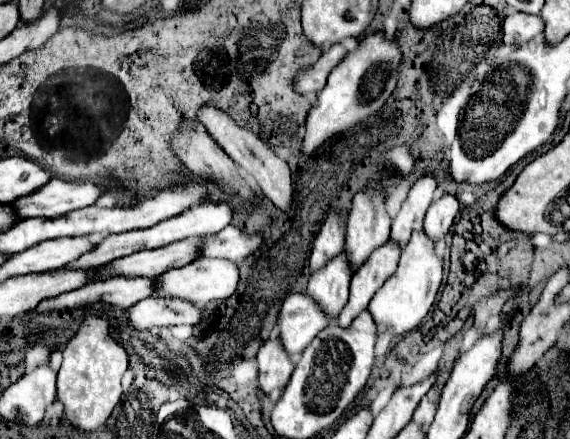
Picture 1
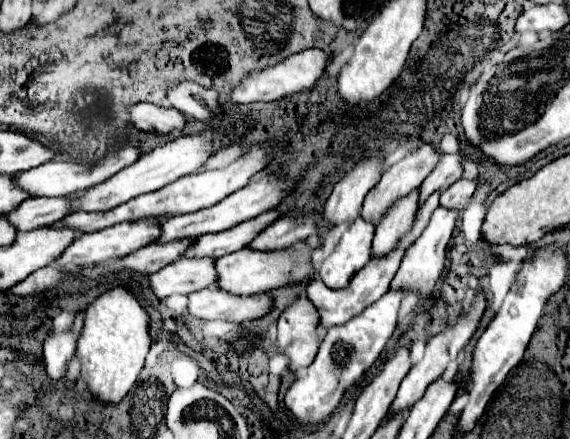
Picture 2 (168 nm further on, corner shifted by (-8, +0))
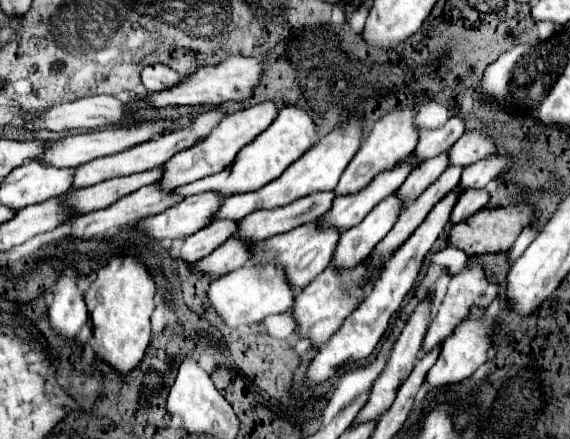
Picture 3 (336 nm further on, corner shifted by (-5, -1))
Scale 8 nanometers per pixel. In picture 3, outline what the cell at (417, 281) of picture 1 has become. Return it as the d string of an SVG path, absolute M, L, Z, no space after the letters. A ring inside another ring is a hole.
M467 190L463 192L453 210L451 210L451 216L449 216L449 222L445 226L445 230L451 230L451 226L459 224L459 222L465 222L469 216L473 216L475 212L479 212L481 208L485 208L489 202L489 192L487 190Z

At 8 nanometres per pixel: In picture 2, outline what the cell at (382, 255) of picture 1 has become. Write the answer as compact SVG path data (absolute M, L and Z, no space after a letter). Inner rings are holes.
M414 189L410 197L402 197L402 201L390 205L386 217L382 217L380 225L376 227L372 253L384 255L392 251L398 245L398 241L410 231L416 211L418 211L418 189Z

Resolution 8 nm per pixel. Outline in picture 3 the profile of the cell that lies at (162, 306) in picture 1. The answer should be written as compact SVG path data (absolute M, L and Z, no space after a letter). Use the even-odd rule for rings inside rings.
M251 264L243 266L223 278L211 282L207 290L209 306L223 318L223 322L231 328L247 326L263 322L271 314L289 312L293 306L295 290L285 282L283 272L275 264Z

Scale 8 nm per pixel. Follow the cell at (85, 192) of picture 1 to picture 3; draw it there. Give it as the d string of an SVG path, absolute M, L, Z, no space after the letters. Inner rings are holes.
M263 102L263 104L257 104L257 106L249 106L245 110L233 112L233 114L225 114L223 120L219 122L219 126L215 126L205 138L197 140L191 148L181 150L171 160L167 160L165 164L159 166L163 170L163 176L157 182L159 188L161 190L173 190L175 186L183 186L183 184L195 182L199 178L217 174L219 170L223 170L225 166L229 166L233 162L233 158L237 156L237 152L245 144L255 140L275 120L277 112L279 110L277 110L277 106L273 102Z

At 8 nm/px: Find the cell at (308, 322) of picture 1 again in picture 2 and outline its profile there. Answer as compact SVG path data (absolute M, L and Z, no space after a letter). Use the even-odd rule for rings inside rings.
M442 191L432 193L432 195L424 201L424 205L418 209L416 219L414 219L414 225L412 225L410 233L406 233L406 237L400 241L398 249L392 249L390 253L386 253L386 257L374 257L374 255L372 255L370 261L360 269L360 273L356 273L356 275L352 277L352 281L350 281L350 285L348 285L346 289L330 289L330 287L322 285L320 279L312 281L312 283L306 287L308 299L310 299L310 301L314 303L314 307L320 311L320 325L324 325L324 327L342 325L342 323L346 323L348 319L356 317L358 313L362 313L362 309L366 309L370 303L378 301L378 297L382 297L382 293L388 291L388 285L390 285L392 277L396 275L396 271L398 271L398 267L400 267L400 261L402 261L406 249L414 243L414 237L418 237L418 233L422 233L422 229L426 229L426 221L430 219L432 211L438 207L440 193L442 193Z

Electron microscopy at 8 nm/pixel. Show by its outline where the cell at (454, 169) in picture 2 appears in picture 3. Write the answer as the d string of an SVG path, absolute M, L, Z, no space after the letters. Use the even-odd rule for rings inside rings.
M471 130L471 132L465 132L459 138L459 142L455 142L455 146L447 152L447 156L449 156L449 166L467 168L493 152L495 152L493 140L479 130Z

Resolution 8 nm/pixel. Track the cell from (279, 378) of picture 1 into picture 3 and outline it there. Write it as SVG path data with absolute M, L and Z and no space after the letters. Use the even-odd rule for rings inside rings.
M363 262L359 264L359 268L355 268L351 272L343 272L341 276L339 276L339 270L325 268L307 288L297 292L291 314L297 324L299 338L307 340L311 344L311 348L319 348L321 344L325 344L331 338L331 334L343 324L343 320L351 314L351 310L355 310L355 306L363 300L365 290L355 292L355 288L351 286L351 278L355 278L355 274L359 274L359 270L363 270Z

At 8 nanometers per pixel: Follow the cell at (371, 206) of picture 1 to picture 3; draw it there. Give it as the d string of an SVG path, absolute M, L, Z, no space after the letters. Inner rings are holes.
M451 118L443 128L437 130L427 130L419 134L419 142L415 146L415 150L411 152L411 156L421 164L429 158L439 156L441 152L447 152L465 132L463 120L459 118Z

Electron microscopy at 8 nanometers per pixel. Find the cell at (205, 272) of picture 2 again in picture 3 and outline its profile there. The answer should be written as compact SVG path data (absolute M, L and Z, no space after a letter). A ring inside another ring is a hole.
M223 242L219 248L215 248L211 254L199 258L197 262L189 264L189 272L203 274L211 280L229 274L241 266L245 266L251 258L249 246L245 242Z

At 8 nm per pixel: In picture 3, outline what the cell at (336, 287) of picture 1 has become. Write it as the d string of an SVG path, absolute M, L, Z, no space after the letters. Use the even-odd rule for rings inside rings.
M395 194L379 202L363 222L341 232L329 266L335 270L353 270L355 266L359 266L359 262L363 262L363 258L367 258L367 254L371 252L371 246L383 240L391 230L399 212L401 204Z

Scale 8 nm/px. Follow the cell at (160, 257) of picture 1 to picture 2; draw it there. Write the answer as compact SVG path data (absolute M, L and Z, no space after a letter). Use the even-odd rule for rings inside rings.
M276 209L266 211L254 219L248 219L244 223L238 223L236 227L228 229L228 231L220 231L220 233L208 233L202 235L190 249L188 249L188 257L224 257L226 253L234 253L242 247L246 247L258 233L262 233L268 225L272 225L276 219L280 219L282 213L278 213Z

